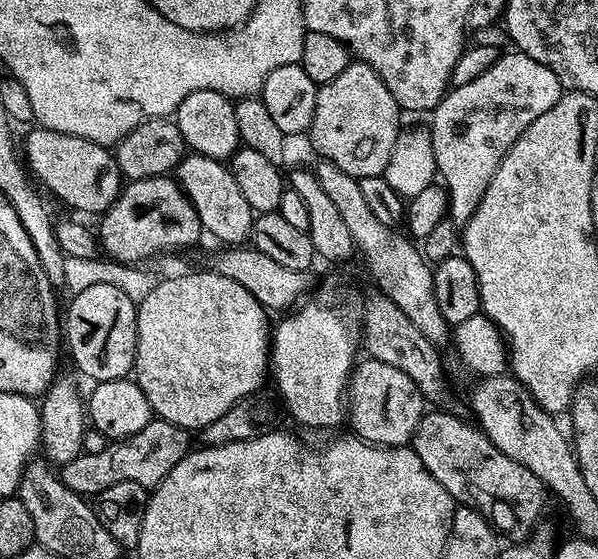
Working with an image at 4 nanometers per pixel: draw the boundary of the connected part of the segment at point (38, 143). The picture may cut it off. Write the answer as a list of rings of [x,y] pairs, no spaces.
[[[40,127],[29,130],[25,137],[25,153],[23,149],[23,161],[28,172],[34,178],[37,176],[63,204],[81,213],[106,213],[123,188],[116,156],[106,146],[91,143],[91,139],[79,139],[79,135]]]

